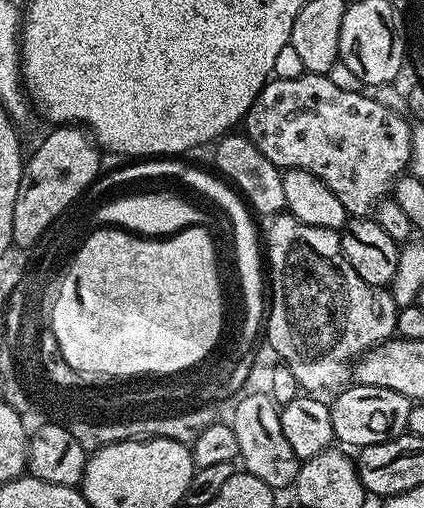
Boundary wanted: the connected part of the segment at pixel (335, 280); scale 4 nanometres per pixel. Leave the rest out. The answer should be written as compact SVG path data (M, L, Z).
M280 213L268 223L271 224L267 227L267 243L265 239L265 263L268 268L271 266L271 283L269 279L269 314L265 319L265 335L267 331L267 339L275 350L274 358L292 371L304 392L323 393L319 391L342 389L352 378L352 361L396 334L396 312L387 311L386 305L379 303L375 296L378 295L376 288L357 277L353 265L349 265L343 255L339 231L305 225L290 213Z

